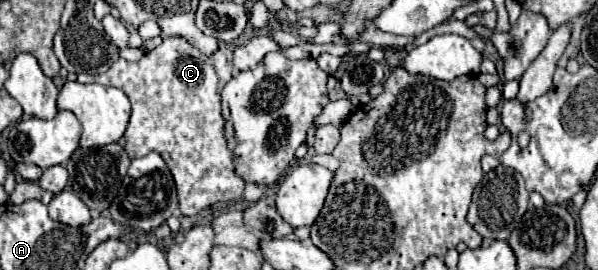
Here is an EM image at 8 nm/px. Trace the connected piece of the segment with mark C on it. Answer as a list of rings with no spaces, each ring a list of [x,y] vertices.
[[[163,37],[163,43],[153,51],[147,51],[139,61],[131,63],[125,59],[117,59],[107,73],[103,75],[87,75],[79,77],[83,83],[101,83],[111,85],[121,91],[131,101],[131,121],[125,131],[125,151],[129,159],[143,157],[151,151],[157,151],[167,167],[171,169],[179,193],[179,209],[183,215],[197,215],[203,209],[213,207],[219,201],[241,201],[245,191],[245,181],[239,179],[233,171],[235,155],[227,147],[225,139],[225,119],[221,115],[221,89],[231,79],[233,73],[233,51],[227,45],[213,55],[203,55],[199,49],[191,47],[191,43],[183,37]]]

